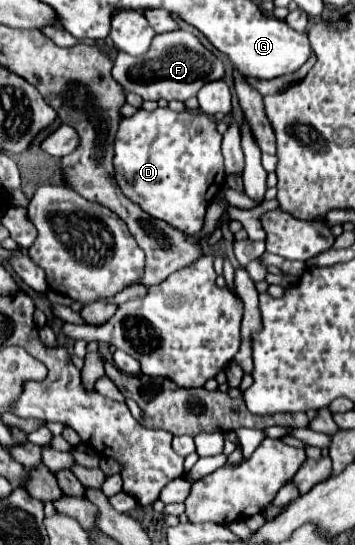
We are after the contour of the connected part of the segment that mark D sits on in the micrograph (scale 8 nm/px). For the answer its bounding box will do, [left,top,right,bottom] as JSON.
[115,109,223,235]

